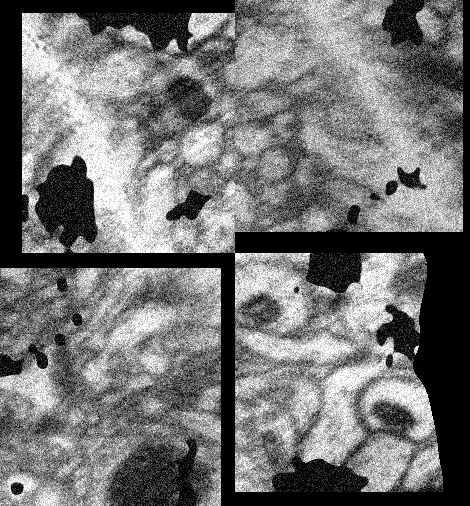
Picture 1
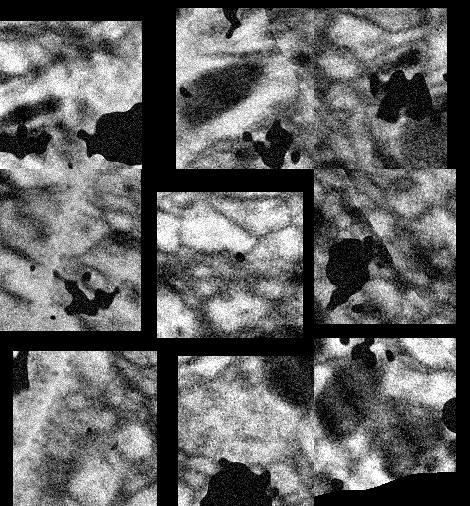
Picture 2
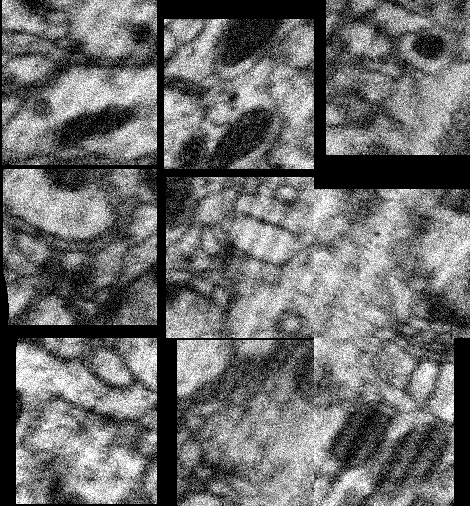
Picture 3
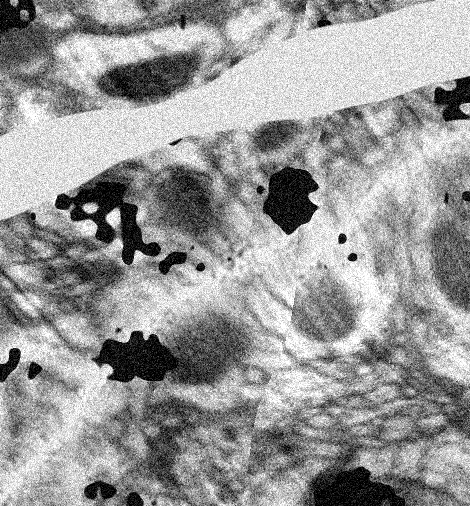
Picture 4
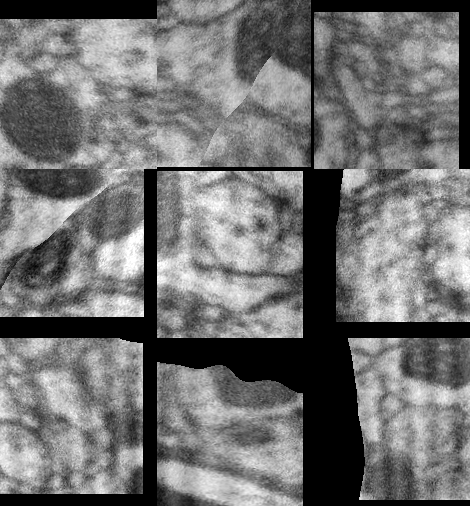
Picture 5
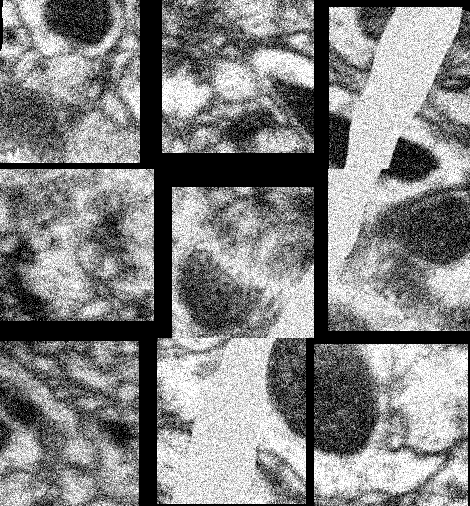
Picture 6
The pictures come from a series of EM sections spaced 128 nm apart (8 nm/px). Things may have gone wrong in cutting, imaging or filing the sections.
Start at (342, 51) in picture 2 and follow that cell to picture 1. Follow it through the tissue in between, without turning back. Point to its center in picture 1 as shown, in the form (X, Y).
(277, 164)

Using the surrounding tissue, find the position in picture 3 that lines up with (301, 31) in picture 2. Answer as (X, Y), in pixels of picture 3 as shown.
(293, 53)

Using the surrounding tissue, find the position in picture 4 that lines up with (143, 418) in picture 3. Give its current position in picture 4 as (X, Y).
(97, 423)

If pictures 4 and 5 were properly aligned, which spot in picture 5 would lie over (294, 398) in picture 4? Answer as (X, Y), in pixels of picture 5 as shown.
(195, 56)

